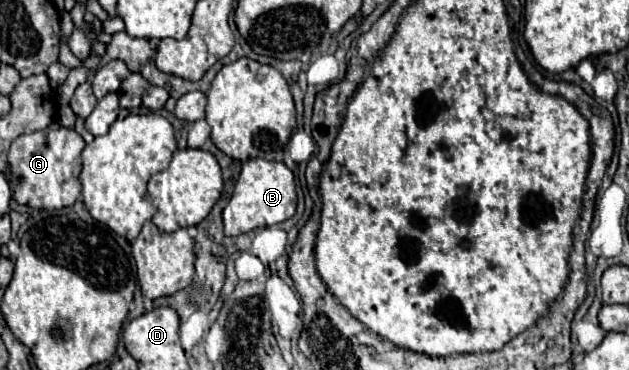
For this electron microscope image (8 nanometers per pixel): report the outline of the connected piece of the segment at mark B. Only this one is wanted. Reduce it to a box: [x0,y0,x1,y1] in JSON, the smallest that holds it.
[223,159,297,237]

